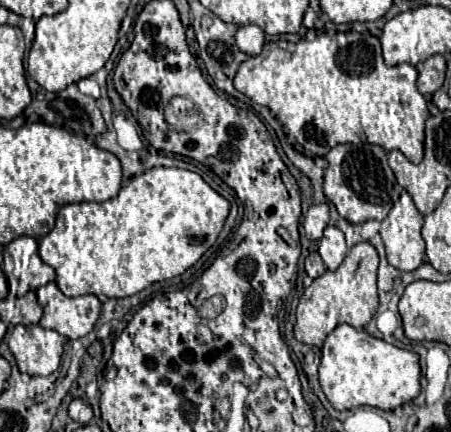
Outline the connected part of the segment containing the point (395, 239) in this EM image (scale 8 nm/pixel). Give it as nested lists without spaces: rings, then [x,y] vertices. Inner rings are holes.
[[[407,191],[393,205],[381,223],[381,237],[387,249],[389,265],[401,271],[413,271],[425,261],[425,241],[421,237],[423,215],[413,205]]]

